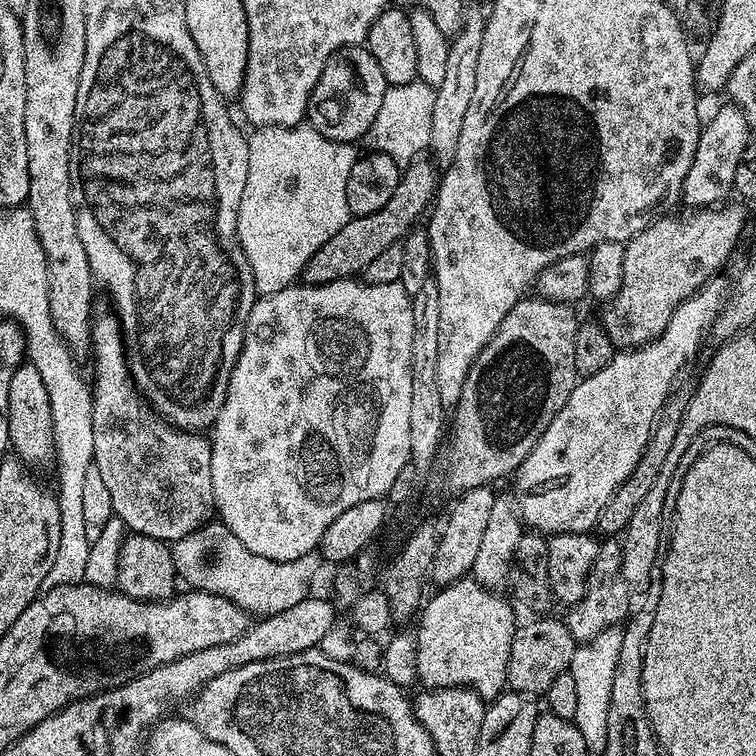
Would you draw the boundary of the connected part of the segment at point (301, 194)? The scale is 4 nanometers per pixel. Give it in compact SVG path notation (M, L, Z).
M297 126L294 128L256 128L253 136L247 137L248 142L248 169L246 170L246 190L242 190L242 202L238 206L238 238L242 242L242 250L250 262L250 270L254 274L254 286L260 296L269 296L278 290L289 287L292 280L303 273L306 262L314 258L314 250L323 246L329 238L334 238L342 226L350 219L348 203L346 202L346 182L350 178L350 170L354 170L354 162L358 158L357 145L338 142L323 136L319 130L311 126Z

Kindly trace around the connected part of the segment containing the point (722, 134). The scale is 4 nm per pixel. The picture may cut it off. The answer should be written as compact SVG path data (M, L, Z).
M725 102L709 120L707 117L706 123L700 129L698 150L694 150L690 174L686 174L682 193L683 203L693 204L691 207L696 210L704 210L729 199L736 186L738 162L750 143L748 135L750 129L744 111L731 102Z

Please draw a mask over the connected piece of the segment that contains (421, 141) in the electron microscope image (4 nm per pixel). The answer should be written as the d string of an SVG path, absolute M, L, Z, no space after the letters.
M418 78L405 84L389 86L382 98L382 106L370 126L366 137L367 147L373 152L381 152L398 165L409 164L425 151L430 142L430 121L434 111L436 89Z

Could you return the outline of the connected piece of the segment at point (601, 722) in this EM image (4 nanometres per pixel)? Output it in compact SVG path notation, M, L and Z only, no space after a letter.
M619 627L607 628L592 640L581 643L573 654L568 671L577 684L577 709L573 723L585 739L591 753L600 754L610 737L608 722L611 683L614 680L614 666L618 662L622 633Z

